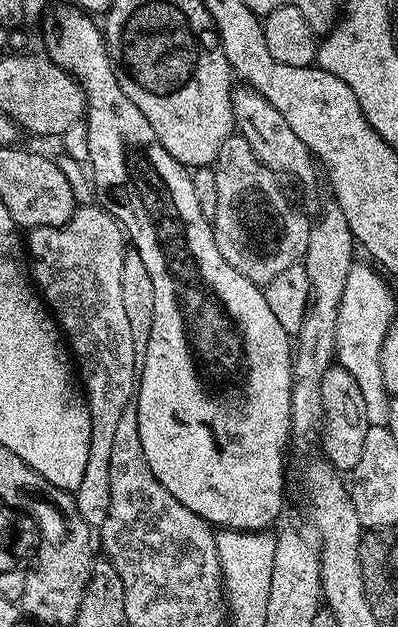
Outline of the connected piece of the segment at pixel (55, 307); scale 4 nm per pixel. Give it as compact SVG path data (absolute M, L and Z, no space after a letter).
M97 203L78 205L68 223L60 227L40 227L28 233L28 257L34 260L32 280L64 334L64 340L76 362L76 373L86 394L92 419L92 439L88 443L88 464L84 467L84 479L80 479L80 487L73 490L76 507L91 527L100 527L108 515L108 467L112 463L112 439L120 415L125 409L131 408L136 397L136 374L139 370L136 367L136 351L132 351L132 334L124 312L123 290L120 287L121 266L127 251L128 238L122 225Z

